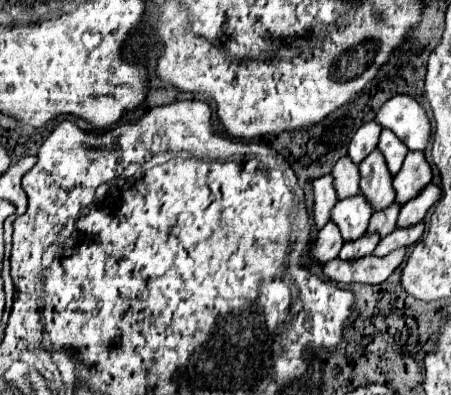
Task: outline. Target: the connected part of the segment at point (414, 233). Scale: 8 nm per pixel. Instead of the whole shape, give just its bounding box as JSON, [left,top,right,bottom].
[374,224,424,258]

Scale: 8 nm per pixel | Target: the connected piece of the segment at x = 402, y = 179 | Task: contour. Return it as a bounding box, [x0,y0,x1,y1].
[392,152,432,206]

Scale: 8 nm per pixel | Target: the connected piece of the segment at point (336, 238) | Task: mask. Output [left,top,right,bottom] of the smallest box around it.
[310,222,344,264]

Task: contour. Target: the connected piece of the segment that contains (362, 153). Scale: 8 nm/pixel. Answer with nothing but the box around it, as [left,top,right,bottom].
[348,122,382,164]

